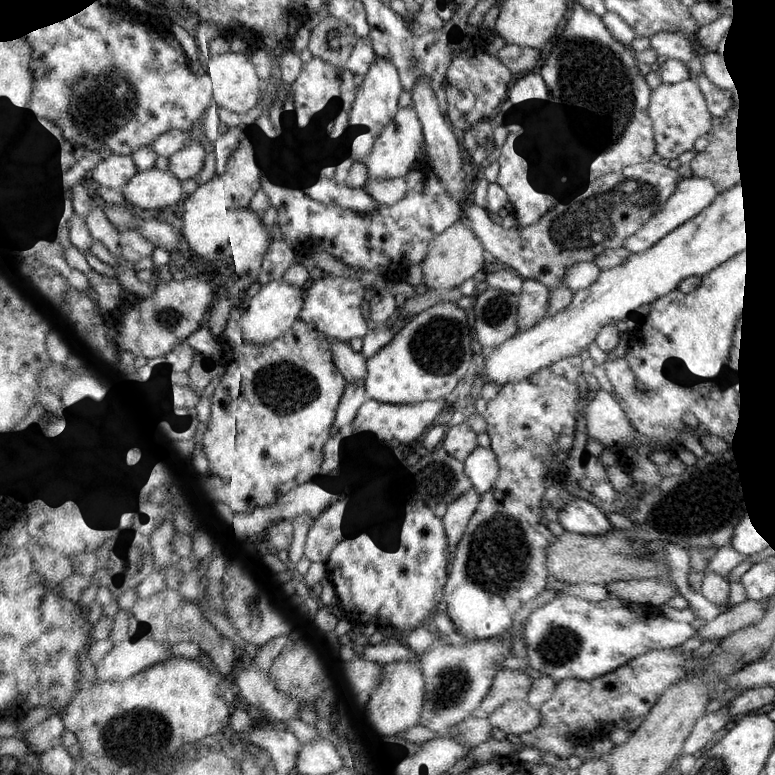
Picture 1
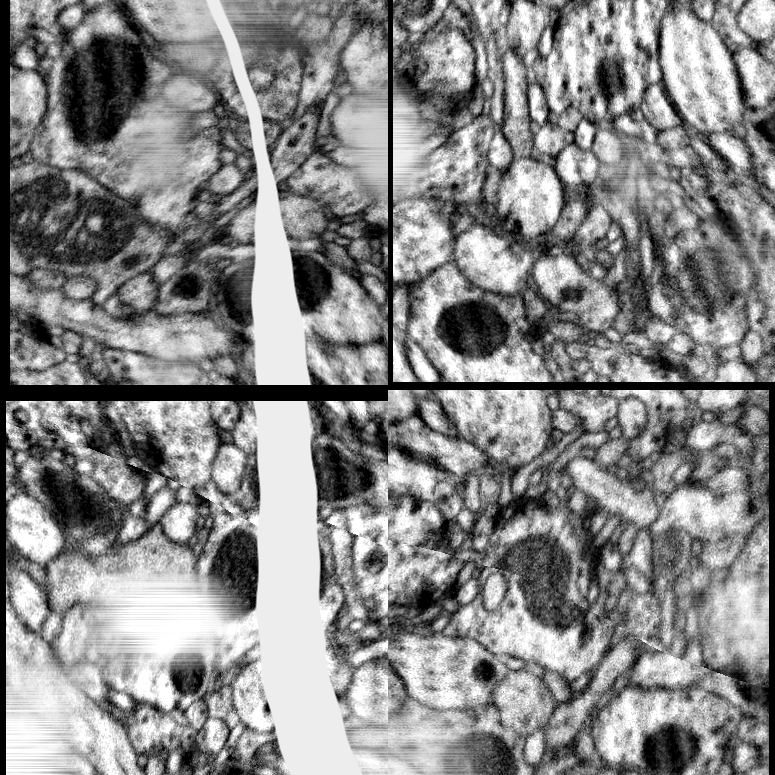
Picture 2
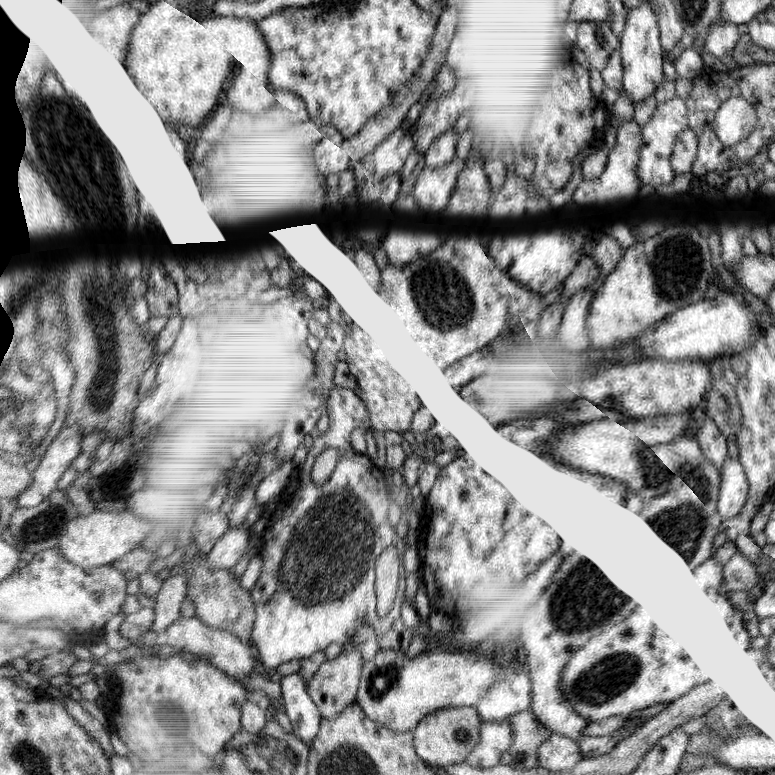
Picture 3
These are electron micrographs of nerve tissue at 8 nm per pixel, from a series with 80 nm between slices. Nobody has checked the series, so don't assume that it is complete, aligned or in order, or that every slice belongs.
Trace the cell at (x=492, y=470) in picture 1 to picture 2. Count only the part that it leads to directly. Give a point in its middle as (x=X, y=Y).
(x=228, y=473)

